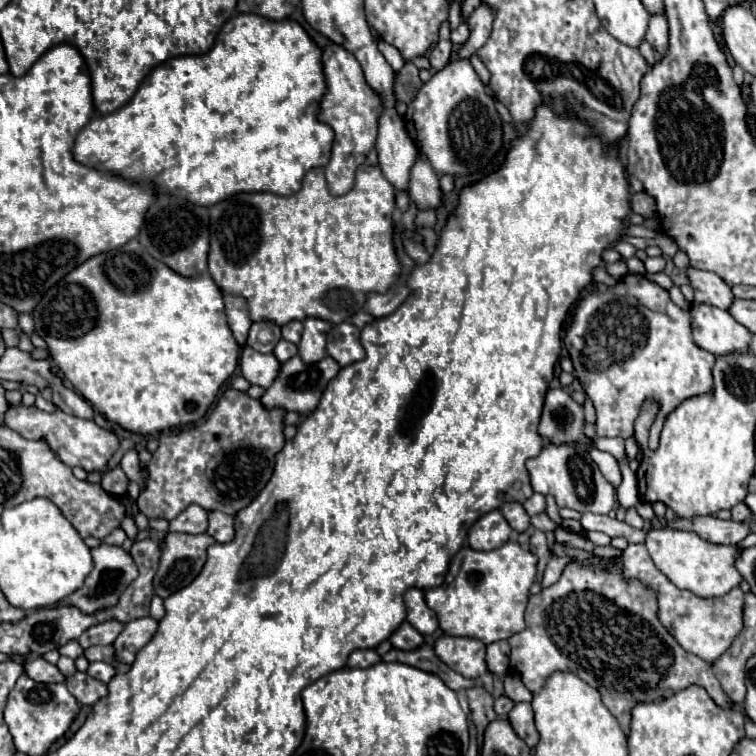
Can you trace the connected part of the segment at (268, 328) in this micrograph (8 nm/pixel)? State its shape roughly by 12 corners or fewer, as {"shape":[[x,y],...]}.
{"shape":[[269,320],[253,322],[247,346],[267,354],[281,340],[281,328]]}

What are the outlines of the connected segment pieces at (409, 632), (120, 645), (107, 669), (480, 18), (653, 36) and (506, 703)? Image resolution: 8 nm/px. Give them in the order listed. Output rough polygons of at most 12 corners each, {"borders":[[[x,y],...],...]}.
{"borders":[[[409,622],[389,640],[397,650],[415,650],[425,644]],[[149,616],[125,624],[113,642],[117,660],[133,664],[157,622]],[[91,662],[87,674],[107,684],[115,668],[107,662]],[[481,2],[467,18],[471,36],[459,50],[469,58],[487,42],[495,10]],[[663,14],[651,16],[647,42],[659,56],[669,52]],[[507,696],[495,700],[495,712],[505,718],[515,702]]]}

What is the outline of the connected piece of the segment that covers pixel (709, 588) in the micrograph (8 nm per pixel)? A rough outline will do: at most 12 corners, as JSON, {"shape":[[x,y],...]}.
{"shape":[[657,530],[645,546],[655,566],[701,598],[743,580],[739,546],[695,532]]}

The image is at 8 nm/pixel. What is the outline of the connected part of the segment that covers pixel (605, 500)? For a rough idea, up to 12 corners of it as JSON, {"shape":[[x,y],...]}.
{"shape":[[549,444],[527,462],[557,506],[609,514],[615,488],[583,444]]}

